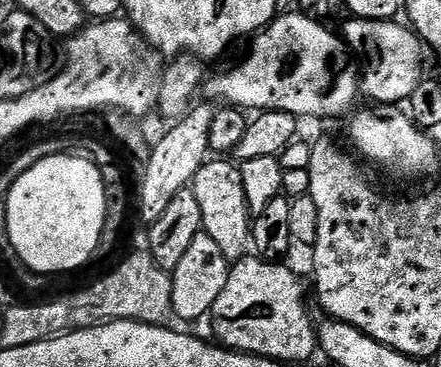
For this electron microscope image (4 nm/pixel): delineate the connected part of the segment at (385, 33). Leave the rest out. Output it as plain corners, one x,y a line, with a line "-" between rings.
349,18
345,24
345,32
343,31
345,43
363,61
362,93
366,97
369,95
373,99
370,101
381,106
397,106
408,101
415,86
419,86
419,82
423,79
421,72
423,41
412,27
397,23
393,20

